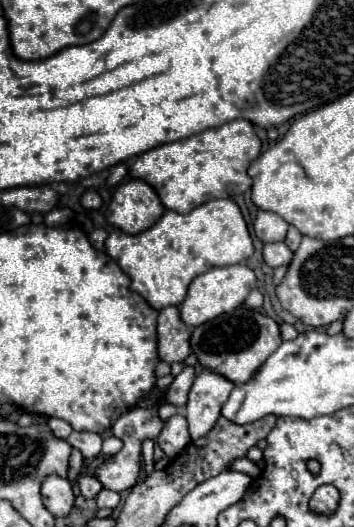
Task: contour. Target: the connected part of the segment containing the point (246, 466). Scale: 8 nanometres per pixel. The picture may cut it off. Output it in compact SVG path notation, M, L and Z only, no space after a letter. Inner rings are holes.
M240 458L240 460L232 462L232 468L238 470L238 472L244 472L244 474L248 474L248 476L254 476L254 478L260 474L258 464L252 462L252 460L248 460L248 458Z

